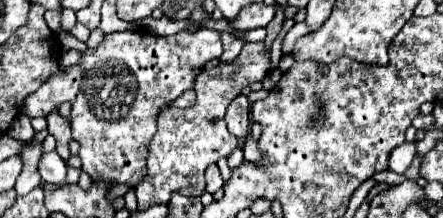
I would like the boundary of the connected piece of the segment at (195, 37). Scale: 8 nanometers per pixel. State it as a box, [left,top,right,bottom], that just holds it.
[23,28,223,188]

